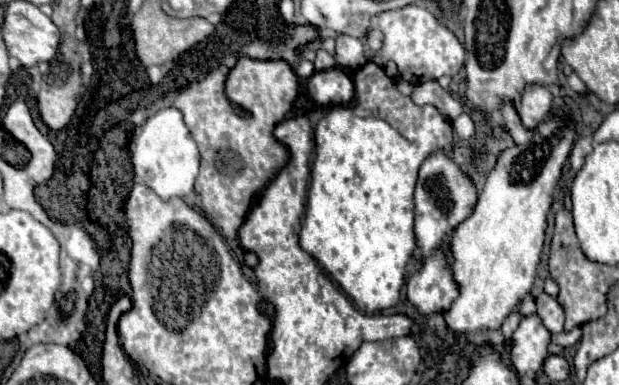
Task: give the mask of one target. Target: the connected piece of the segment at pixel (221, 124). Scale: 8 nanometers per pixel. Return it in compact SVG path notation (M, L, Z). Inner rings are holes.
M226 66L212 70L204 80L190 84L176 98L174 106L184 114L184 120L200 146L200 172L206 174L202 176L202 182L196 182L196 192L202 200L202 212L222 236L234 240L252 204L252 194L264 190L264 186L286 166L290 154L284 144L272 136L276 120L262 124L228 100L224 94L226 76Z

